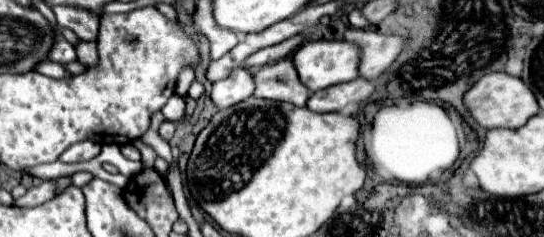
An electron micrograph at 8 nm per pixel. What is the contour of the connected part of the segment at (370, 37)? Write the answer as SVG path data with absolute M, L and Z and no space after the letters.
M347 29L345 39L357 43L363 49L359 75L365 79L377 79L395 57L405 49L405 37L401 35L383 35L371 29Z

